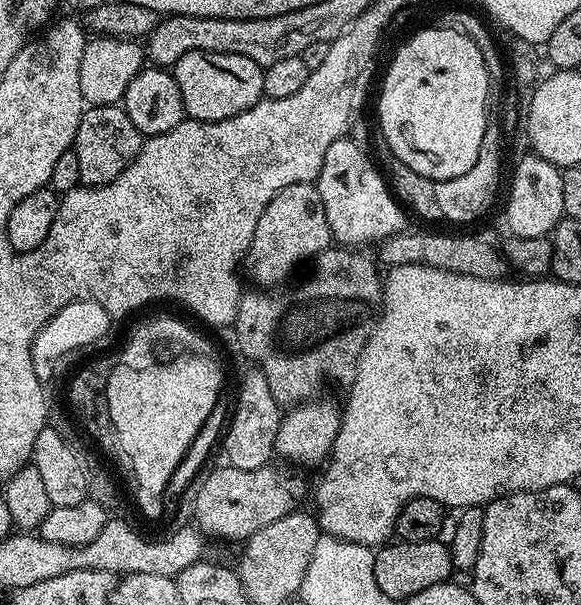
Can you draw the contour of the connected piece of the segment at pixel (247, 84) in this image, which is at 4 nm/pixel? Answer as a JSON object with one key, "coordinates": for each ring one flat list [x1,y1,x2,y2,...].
{"coordinates":[[190,51,175,62,173,74,181,89,181,101,188,119,200,119,206,123,225,121,264,98,263,68,237,53]]}

